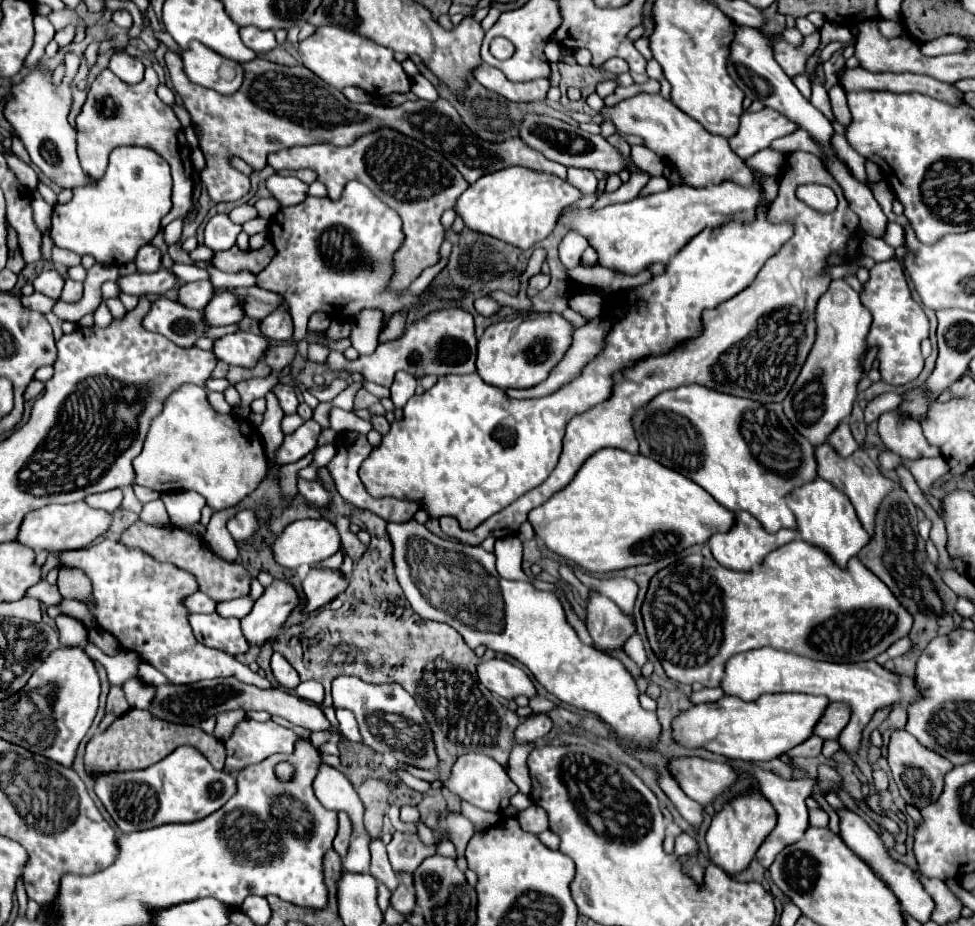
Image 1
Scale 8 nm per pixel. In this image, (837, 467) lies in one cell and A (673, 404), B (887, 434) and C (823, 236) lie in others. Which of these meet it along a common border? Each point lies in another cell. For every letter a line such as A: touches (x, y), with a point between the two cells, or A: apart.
A: touches (815, 461)
B: apart
C: apart

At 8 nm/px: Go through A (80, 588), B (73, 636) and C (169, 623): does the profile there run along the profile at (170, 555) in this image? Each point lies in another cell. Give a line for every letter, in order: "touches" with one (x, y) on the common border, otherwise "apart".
A: apart
B: apart
C: touches (162, 562)

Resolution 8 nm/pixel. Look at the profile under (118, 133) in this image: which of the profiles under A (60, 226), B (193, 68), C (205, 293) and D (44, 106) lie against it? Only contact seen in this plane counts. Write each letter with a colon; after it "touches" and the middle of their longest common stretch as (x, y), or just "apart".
A: touches (158, 155)
B: apart
C: apart
D: touches (78, 156)

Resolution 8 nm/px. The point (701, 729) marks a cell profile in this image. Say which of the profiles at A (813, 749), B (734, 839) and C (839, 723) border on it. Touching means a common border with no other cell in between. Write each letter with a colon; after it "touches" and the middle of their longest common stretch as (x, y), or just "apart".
A: touches (799, 743)
B: apart
C: touches (820, 719)

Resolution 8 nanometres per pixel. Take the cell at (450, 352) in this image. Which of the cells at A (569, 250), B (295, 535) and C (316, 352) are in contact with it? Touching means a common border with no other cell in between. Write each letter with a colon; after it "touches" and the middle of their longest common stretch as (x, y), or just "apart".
A: apart
B: apart
C: touches (328, 355)

